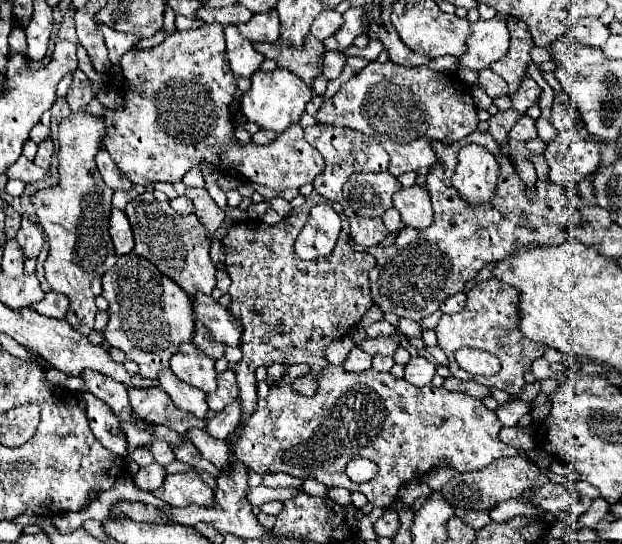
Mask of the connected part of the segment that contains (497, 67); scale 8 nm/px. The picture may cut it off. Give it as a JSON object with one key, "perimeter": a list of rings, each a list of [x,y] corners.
{"perimeter":[[[509,20],[507,26],[511,34],[509,52],[505,58],[501,58],[499,62],[493,62],[489,68],[495,74],[501,74],[501,78],[509,86],[509,94],[513,94],[515,90],[519,90],[521,80],[527,76],[527,66],[531,64],[531,48],[535,44],[529,28],[521,20]]]}

